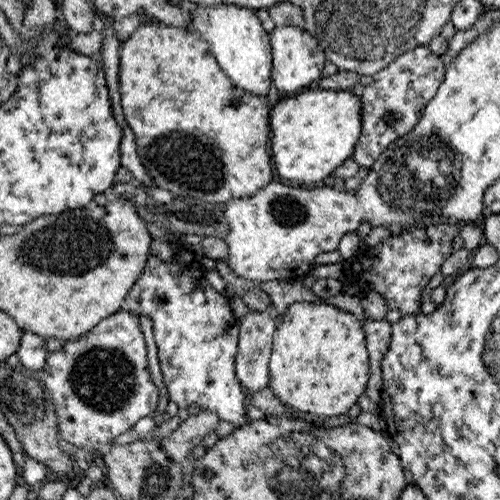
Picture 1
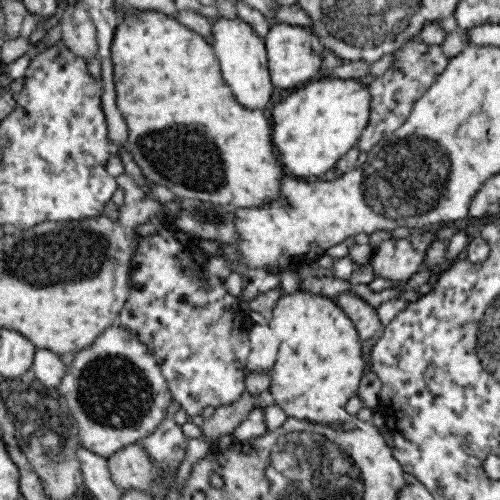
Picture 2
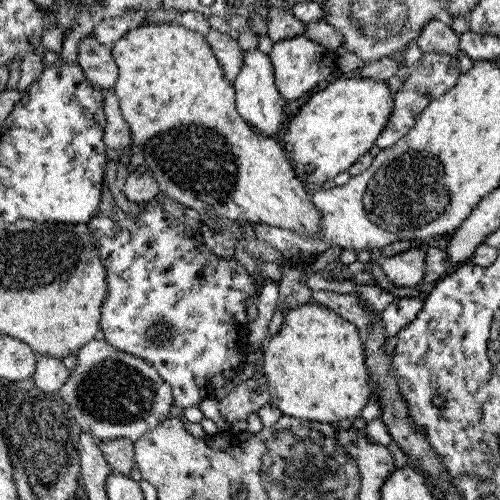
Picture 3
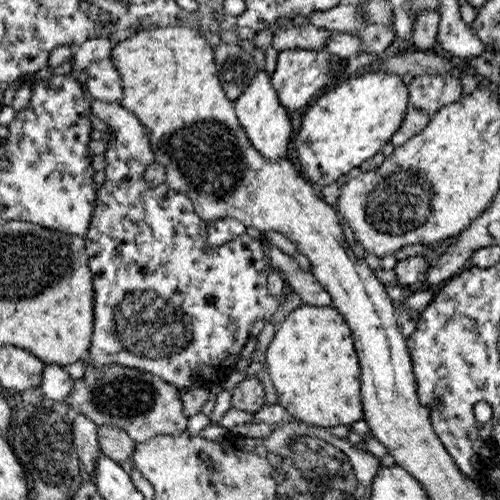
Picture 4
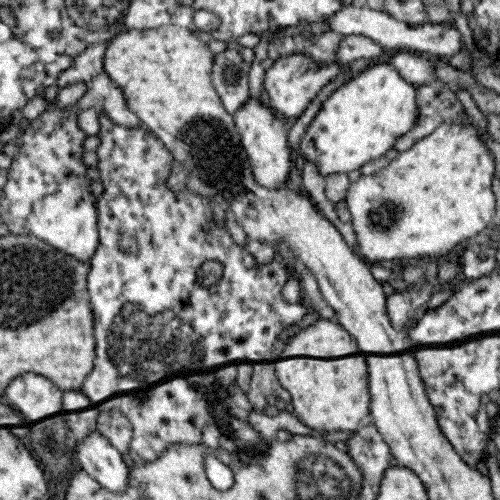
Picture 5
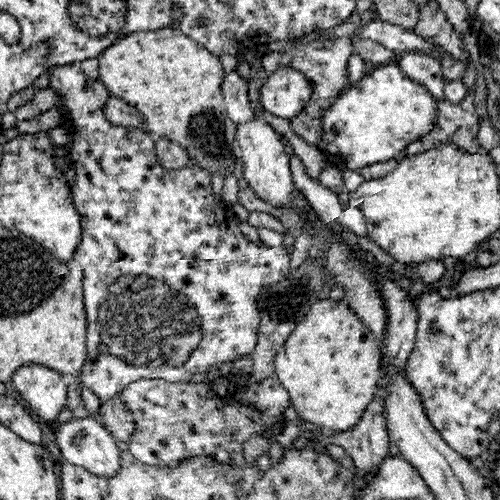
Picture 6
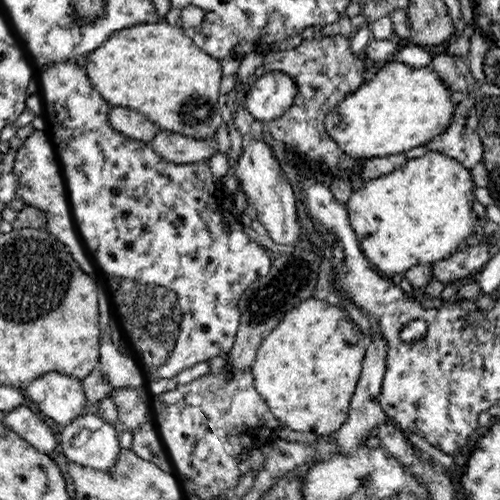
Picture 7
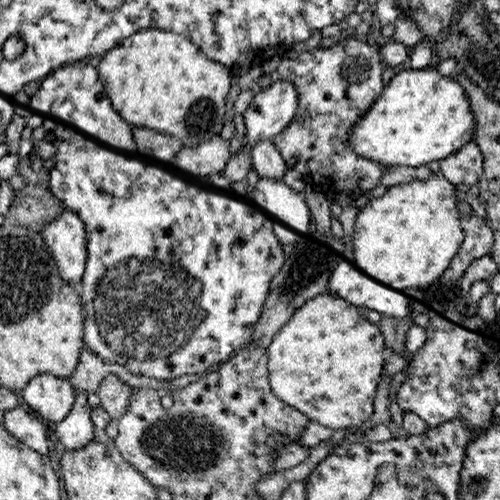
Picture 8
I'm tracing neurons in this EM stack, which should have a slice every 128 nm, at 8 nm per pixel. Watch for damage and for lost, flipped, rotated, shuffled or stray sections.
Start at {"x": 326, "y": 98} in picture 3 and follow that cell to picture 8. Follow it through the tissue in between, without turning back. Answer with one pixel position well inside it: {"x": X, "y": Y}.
{"x": 419, "y": 118}

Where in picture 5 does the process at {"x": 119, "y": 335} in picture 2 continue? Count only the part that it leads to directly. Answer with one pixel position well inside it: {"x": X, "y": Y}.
{"x": 162, "y": 411}

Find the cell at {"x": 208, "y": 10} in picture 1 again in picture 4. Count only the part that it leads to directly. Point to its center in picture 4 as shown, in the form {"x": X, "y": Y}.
{"x": 267, "y": 124}

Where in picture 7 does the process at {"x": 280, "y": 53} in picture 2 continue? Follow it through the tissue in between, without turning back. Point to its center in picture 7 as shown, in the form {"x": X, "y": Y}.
{"x": 275, "y": 91}

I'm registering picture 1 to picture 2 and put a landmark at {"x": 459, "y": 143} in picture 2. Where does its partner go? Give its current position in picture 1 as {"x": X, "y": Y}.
{"x": 465, "y": 148}

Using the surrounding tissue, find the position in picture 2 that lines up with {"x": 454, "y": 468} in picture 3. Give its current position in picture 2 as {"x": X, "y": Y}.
{"x": 448, "y": 463}

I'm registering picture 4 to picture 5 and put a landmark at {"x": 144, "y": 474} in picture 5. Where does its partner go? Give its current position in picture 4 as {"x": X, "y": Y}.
{"x": 138, "y": 473}

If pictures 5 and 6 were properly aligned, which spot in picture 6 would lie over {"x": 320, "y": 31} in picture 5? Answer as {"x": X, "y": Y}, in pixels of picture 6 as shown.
{"x": 319, "y": 35}

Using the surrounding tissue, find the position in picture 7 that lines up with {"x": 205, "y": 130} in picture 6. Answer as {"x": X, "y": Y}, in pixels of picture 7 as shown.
{"x": 199, "y": 127}

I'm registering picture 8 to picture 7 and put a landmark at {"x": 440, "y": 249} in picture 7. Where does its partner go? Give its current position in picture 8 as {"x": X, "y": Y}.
{"x": 445, "y": 259}

